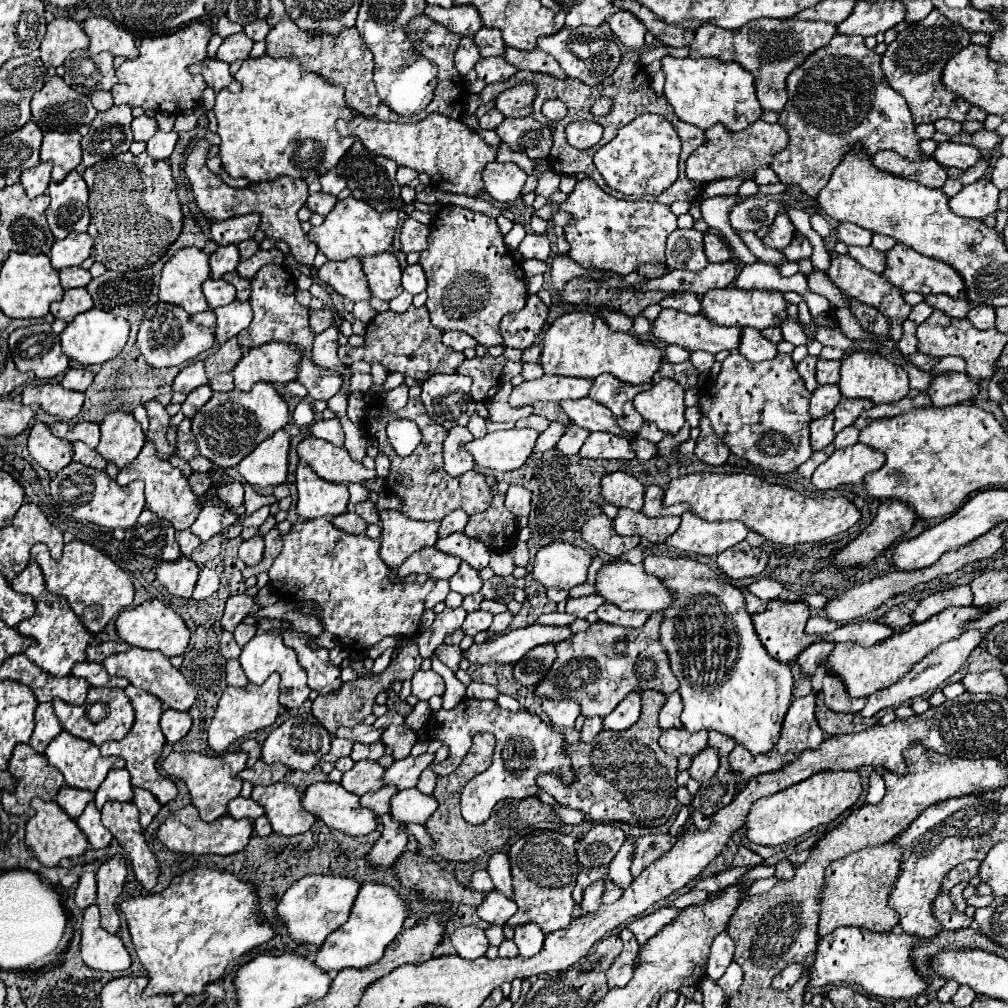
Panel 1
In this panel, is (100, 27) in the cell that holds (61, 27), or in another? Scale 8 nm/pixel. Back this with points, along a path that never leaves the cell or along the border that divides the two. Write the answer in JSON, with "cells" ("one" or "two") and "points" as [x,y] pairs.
{"cells":"two","points":[[81,24],[83,30],[85,31],[85,34],[87,34],[87,36],[90,38],[90,44],[88,49]]}

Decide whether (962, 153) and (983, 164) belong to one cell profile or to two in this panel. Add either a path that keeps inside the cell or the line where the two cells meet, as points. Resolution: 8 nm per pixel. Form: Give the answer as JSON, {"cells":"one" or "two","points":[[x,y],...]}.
{"cells":"two","points":[[946,169],[958,168],[959,170],[965,171],[971,168],[971,166],[974,166],[982,157]]}

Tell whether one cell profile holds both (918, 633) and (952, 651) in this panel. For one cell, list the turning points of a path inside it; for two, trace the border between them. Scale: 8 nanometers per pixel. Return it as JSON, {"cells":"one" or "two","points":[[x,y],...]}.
{"cells":"two","points":[[869,696],[898,682],[913,666],[917,665],[917,662],[926,658],[933,650],[938,649],[944,643],[959,638],[964,631]]}

